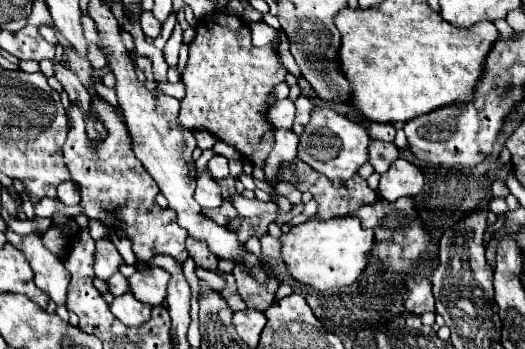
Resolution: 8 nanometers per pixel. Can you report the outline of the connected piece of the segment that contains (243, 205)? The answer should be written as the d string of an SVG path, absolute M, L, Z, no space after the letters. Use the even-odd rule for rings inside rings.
M239 194L229 196L229 200L231 200L231 204L237 208L237 212L243 214L243 216L276 213L279 210L278 205L273 202L263 202L257 198L248 199L244 196L239 196Z

